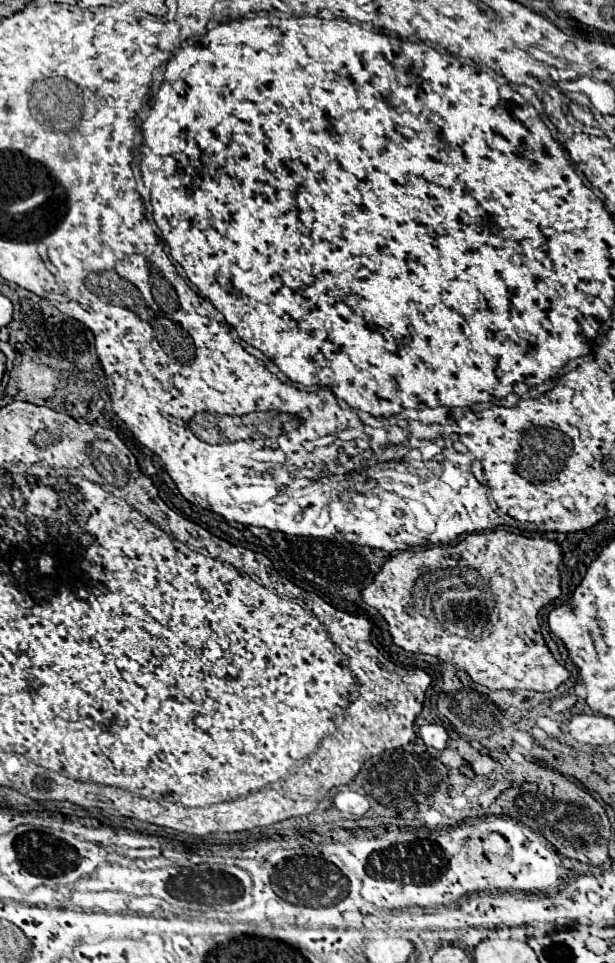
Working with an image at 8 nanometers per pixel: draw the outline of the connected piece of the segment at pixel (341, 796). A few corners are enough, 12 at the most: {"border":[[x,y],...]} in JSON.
{"border":[[344,790],[334,796],[334,806],[352,816],[368,812],[368,800]]}

